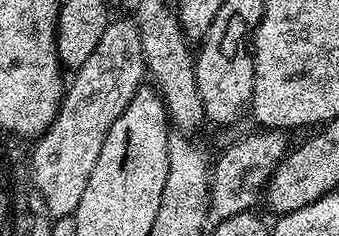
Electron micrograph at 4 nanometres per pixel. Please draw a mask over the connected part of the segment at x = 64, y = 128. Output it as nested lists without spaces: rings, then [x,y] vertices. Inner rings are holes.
[[[110,19],[107,30],[103,30],[103,38],[99,38],[99,46],[83,66],[72,73],[68,81],[65,97],[57,109],[57,116],[47,131],[36,141],[33,148],[33,184],[39,195],[45,199],[44,211],[50,217],[73,216],[79,206],[79,198],[83,198],[83,190],[87,190],[87,178],[91,178],[91,170],[95,170],[95,162],[99,162],[99,150],[103,150],[103,142],[107,142],[107,130],[115,126],[115,118],[127,110],[131,98],[142,88],[146,79],[145,55],[139,42],[139,30],[136,19]]]

